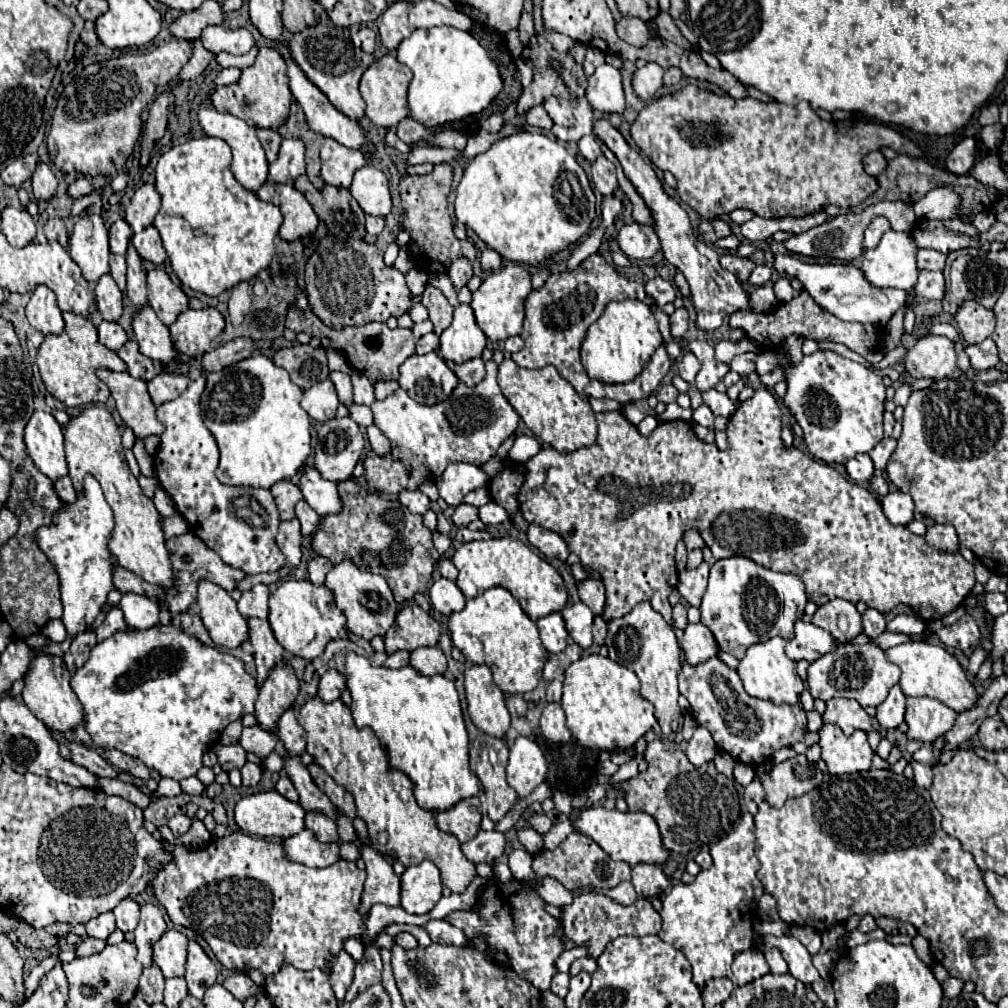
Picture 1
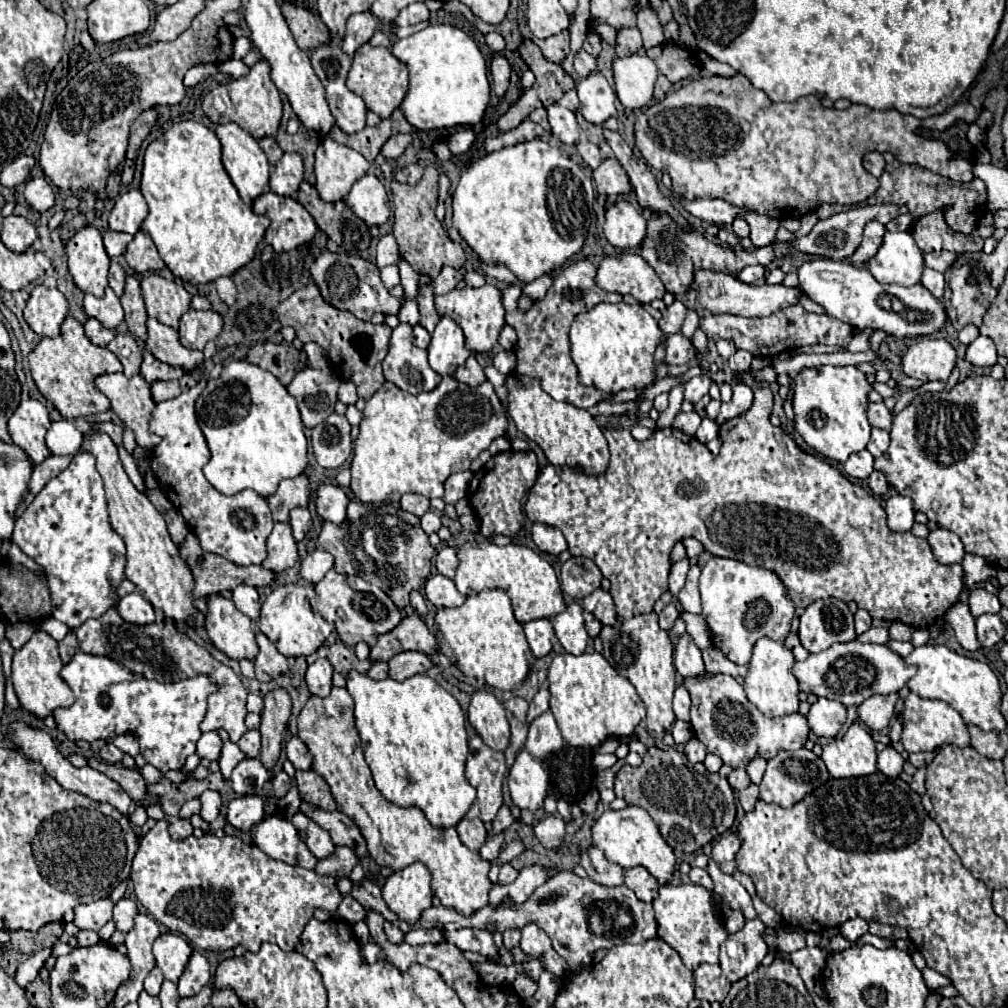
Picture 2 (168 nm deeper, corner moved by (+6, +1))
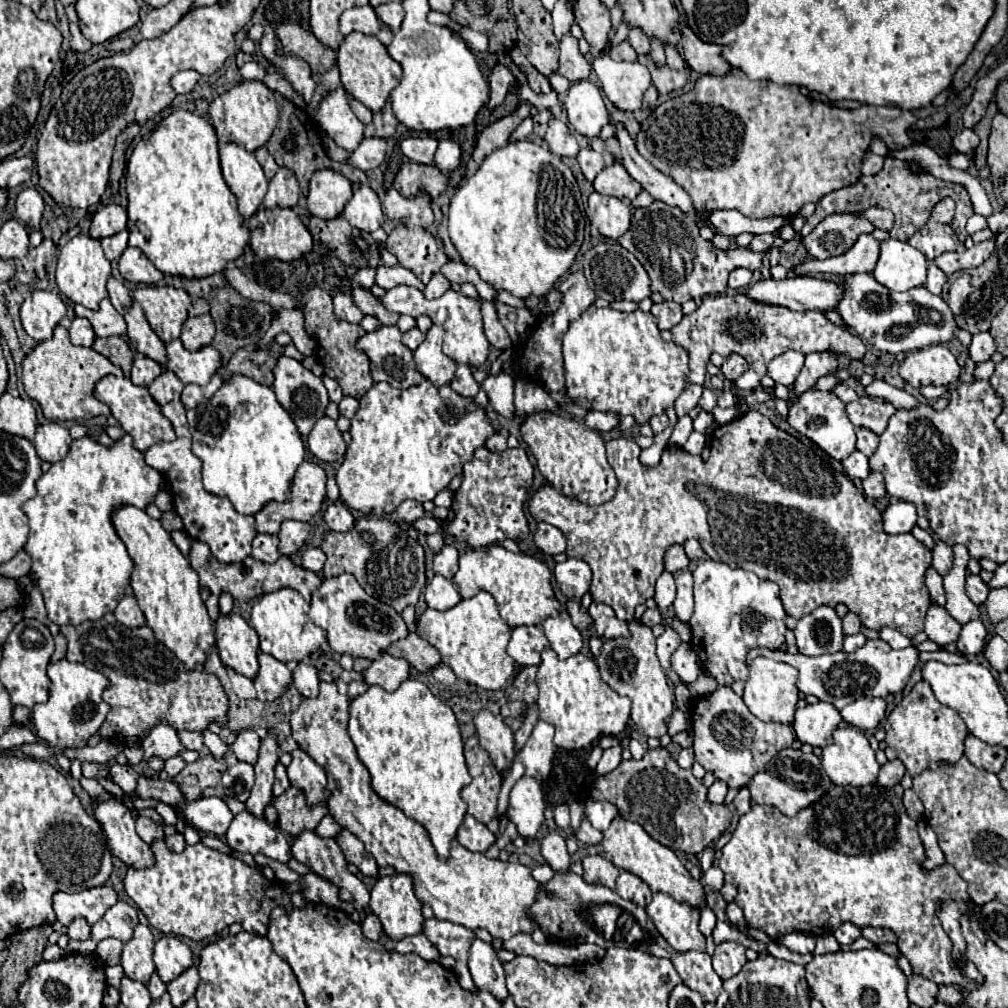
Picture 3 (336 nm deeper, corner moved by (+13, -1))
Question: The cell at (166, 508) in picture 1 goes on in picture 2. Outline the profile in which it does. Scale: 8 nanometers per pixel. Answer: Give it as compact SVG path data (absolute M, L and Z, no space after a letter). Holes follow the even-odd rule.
M174 509L168 511L168 513L164 515L164 519L166 519L166 523L168 523L168 531L170 531L170 535L172 535L172 541L174 541L176 545L180 545L180 543L186 539L186 535L190 533L186 521L184 521L182 515L180 515L178 511L174 511Z

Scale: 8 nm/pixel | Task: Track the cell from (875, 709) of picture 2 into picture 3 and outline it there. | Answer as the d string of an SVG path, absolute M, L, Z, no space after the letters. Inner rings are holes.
M863 697L841 709L841 717L845 723L859 727L861 731L877 729L881 719L885 717L887 703L881 697Z

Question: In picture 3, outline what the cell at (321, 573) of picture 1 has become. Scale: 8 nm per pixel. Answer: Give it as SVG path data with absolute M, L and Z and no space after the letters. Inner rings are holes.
M317 547L317 549L307 549L305 553L303 553L303 559L301 559L301 567L303 569L307 569L307 571L313 571L313 573L321 573L321 569L323 569L323 565L325 565L325 553Z

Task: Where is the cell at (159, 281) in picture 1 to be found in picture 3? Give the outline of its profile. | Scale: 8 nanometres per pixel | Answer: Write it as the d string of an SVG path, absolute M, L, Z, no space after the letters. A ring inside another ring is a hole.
M145 285L133 291L133 299L143 307L151 329L161 341L177 339L181 325L187 319L191 297L169 285Z

